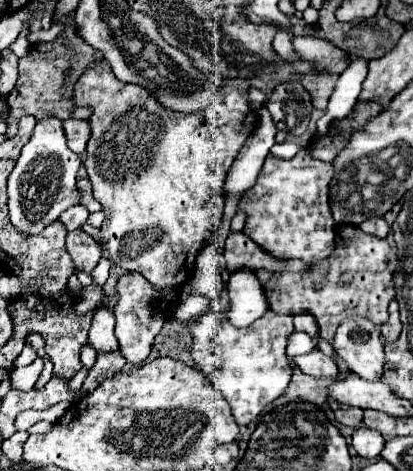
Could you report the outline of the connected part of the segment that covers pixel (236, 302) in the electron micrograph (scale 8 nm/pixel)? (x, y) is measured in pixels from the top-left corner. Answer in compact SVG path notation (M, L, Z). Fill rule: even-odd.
M239 268L231 272L227 280L227 290L231 302L227 320L231 320L231 324L245 328L255 322L255 318L267 312L267 298L263 296L263 286L253 270Z

